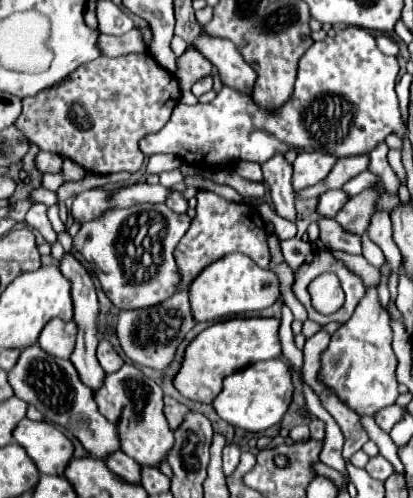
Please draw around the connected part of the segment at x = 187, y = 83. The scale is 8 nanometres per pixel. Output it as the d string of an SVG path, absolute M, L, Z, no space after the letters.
M189 48L187 54L177 58L177 72L175 78L179 80L181 90L191 90L191 86L203 78L211 74L211 62L201 56L195 48Z

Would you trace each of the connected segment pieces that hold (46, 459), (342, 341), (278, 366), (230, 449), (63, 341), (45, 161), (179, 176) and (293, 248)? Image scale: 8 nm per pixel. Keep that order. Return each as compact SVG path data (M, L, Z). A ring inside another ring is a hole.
M23 418L13 430L13 438L15 438L15 442L19 442L25 448L25 452L35 462L35 466L41 474L63 474L65 466L69 464L69 460L73 456L71 440L55 424L51 424L49 420L35 422L35 420Z
M377 288L367 290L367 296L355 308L351 320L331 336L331 342L327 350L321 352L319 362L319 382L359 416L375 416L379 410L397 400L397 356L391 350L389 312L379 306Z
M279 358L267 362L255 362L223 380L221 394L213 400L215 412L227 420L231 426L245 432L265 432L267 428L279 424L289 408L293 396L291 374L287 364Z
M227 444L223 448L223 474L225 476L231 476L235 472L235 468L239 464L239 454L241 454L239 446L235 446L235 444Z
M51 318L43 328L43 332L39 334L37 342L47 354L67 360L75 350L75 336L77 336L77 324L73 320L65 322Z
M41 152L37 156L37 168L45 173L58 173L61 171L63 166L63 159L52 152Z
M171 170L171 172L163 172L159 174L161 178L161 186L166 188L177 188L185 182L185 174L181 170Z
M291 238L291 240L283 240L281 242L281 252L283 258L287 262L287 266L293 270L293 274L297 274L297 270L301 268L301 264L305 262L305 256L311 252L311 244L303 242L301 238Z

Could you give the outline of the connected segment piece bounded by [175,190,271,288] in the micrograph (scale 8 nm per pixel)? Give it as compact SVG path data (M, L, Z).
M199 190L197 194L197 216L191 222L191 228L187 230L187 234L181 238L181 242L175 248L175 260L179 264L179 272L183 276L183 284L179 288L183 288L185 284L191 284L191 280L211 262L231 254L231 252L241 252L245 256L249 256L259 268L269 268L271 264L271 250L267 244L267 230L265 230L265 222L261 218L261 214L249 206L249 204L237 204L237 202L229 202L221 196L217 196L215 192L209 190Z

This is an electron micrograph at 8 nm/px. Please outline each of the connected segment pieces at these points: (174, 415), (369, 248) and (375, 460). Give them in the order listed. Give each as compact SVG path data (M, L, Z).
M165 396L165 408L163 408L163 412L165 412L165 416L167 416L167 422L169 422L171 430L177 430L177 428L183 424L185 416L187 416L191 410L189 410L185 404L181 404L181 402Z
M363 234L361 238L363 238L363 256L370 264L380 269L385 262L384 254L375 244L371 244L371 240L367 240L367 234Z
M381 454L373 456L373 458L367 462L365 470L369 472L369 476L373 476L373 478L377 478L377 480L383 480L383 482L393 474L393 466L391 466Z

